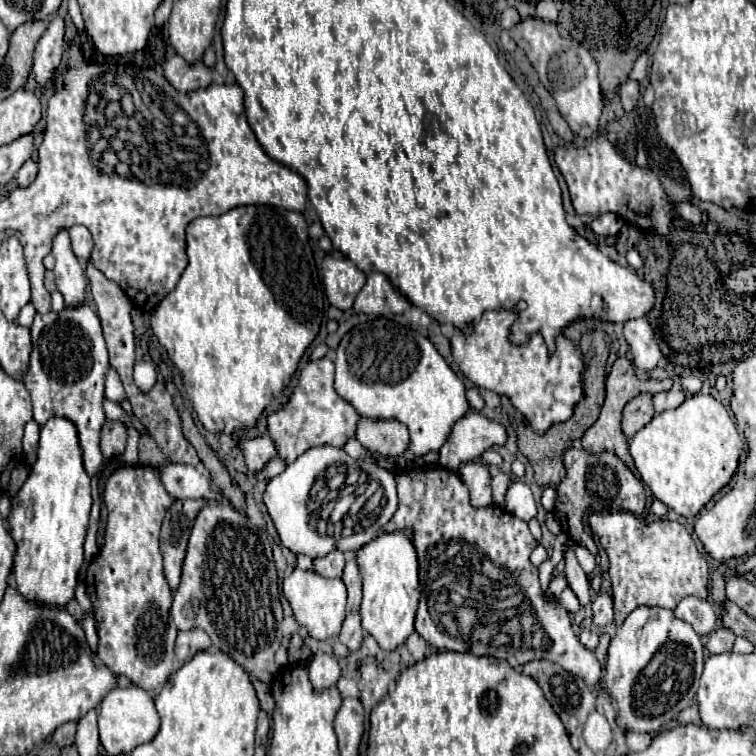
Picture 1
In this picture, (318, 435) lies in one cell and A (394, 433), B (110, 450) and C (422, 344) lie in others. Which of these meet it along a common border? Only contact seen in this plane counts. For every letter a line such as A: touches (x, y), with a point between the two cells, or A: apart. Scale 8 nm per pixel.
A: touches (356, 426)
B: apart
C: touches (340, 395)

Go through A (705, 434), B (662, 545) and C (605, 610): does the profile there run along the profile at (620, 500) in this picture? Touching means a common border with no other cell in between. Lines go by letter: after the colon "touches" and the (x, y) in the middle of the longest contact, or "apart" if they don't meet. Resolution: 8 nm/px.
A: touches (640, 479)
B: touches (617, 509)
C: apart

